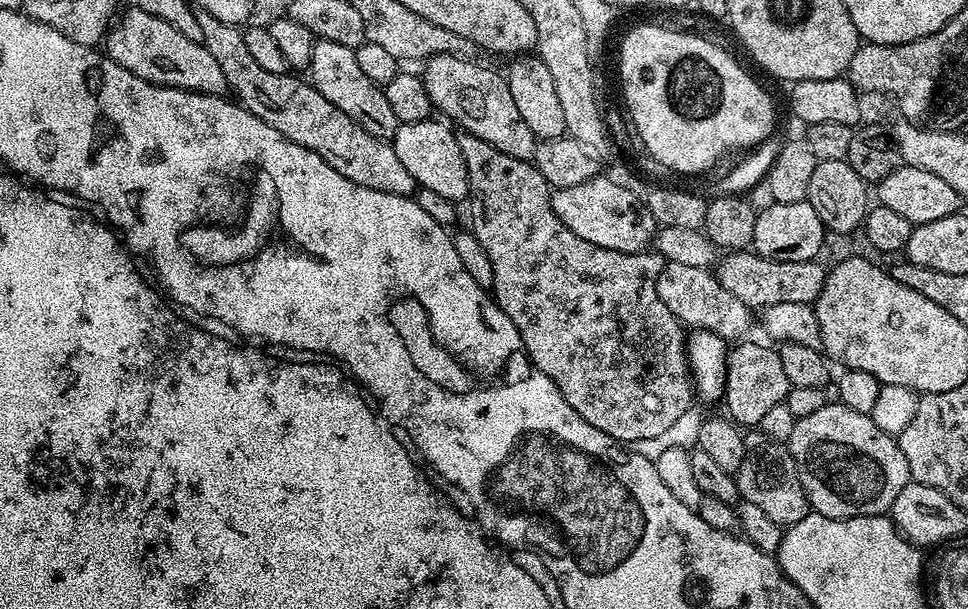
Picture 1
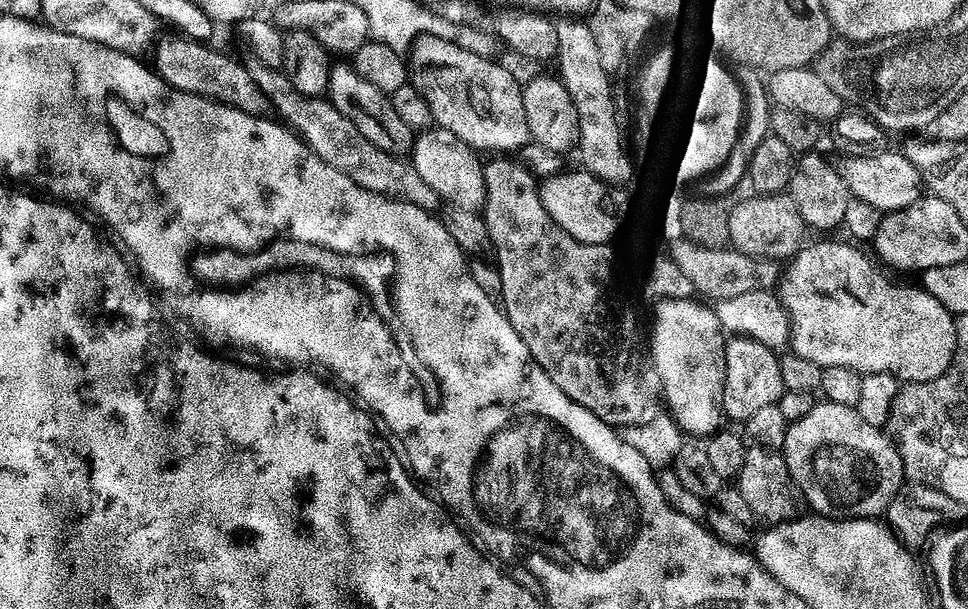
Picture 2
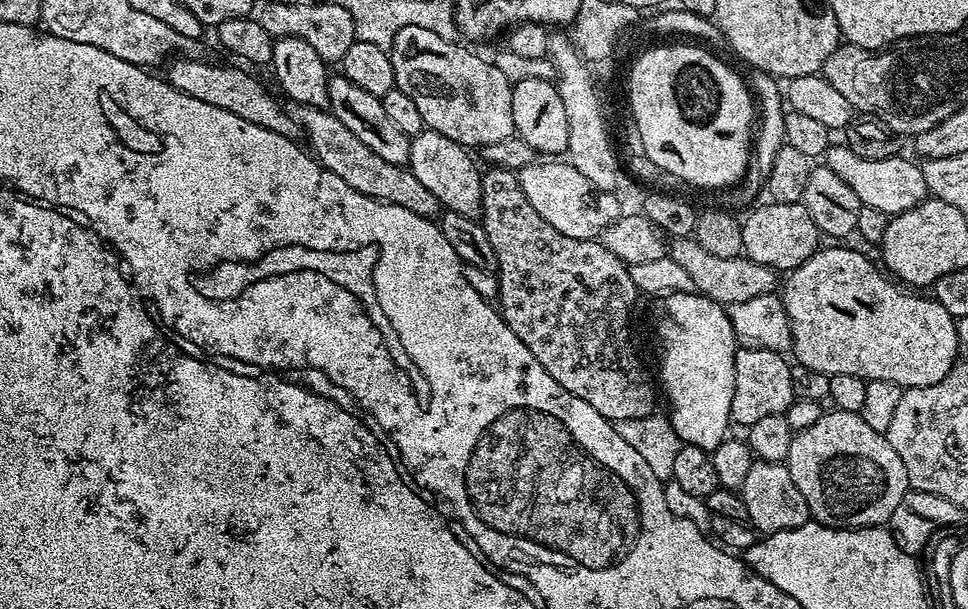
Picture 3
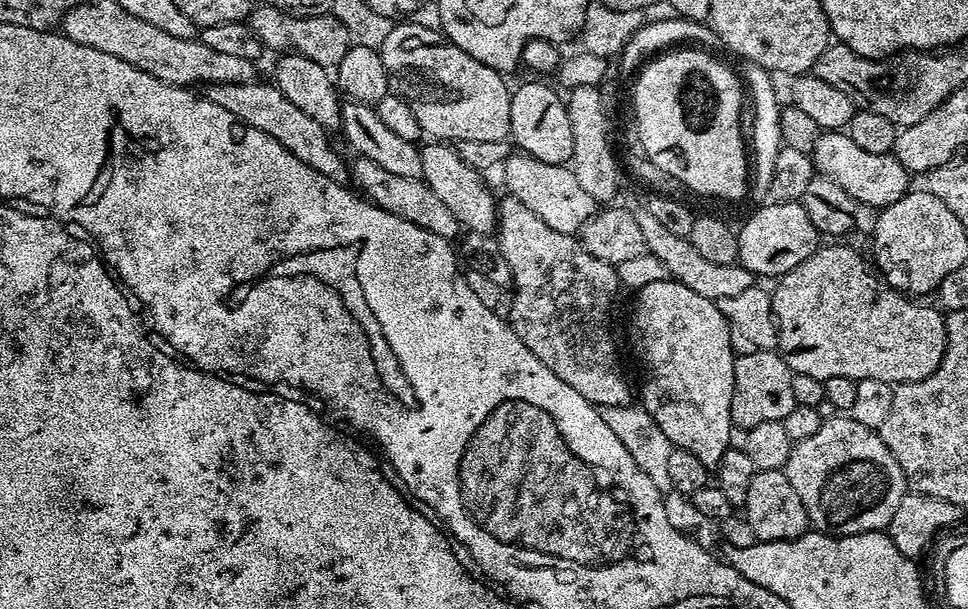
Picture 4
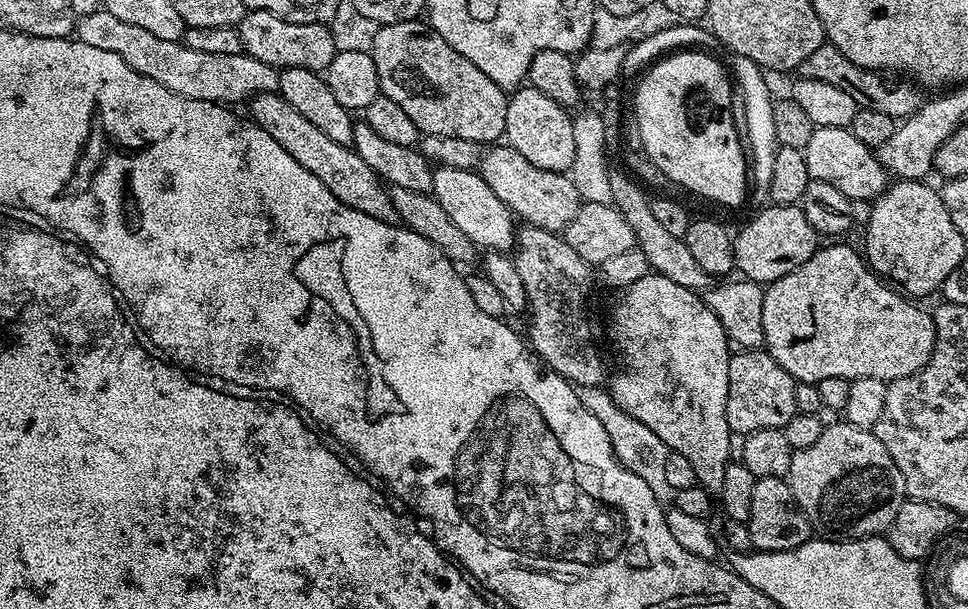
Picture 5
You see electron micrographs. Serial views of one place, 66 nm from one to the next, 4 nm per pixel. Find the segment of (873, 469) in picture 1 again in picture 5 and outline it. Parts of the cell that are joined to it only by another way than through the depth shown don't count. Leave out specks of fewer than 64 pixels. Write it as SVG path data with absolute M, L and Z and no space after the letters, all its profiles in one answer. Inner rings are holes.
M847 422L829 423L822 438L811 446L797 448L792 453L787 482L796 499L796 505L808 515L813 529L822 531L832 538L857 540L863 536L879 536L887 533L894 522L894 514L903 506L906 493L904 479L886 446L878 442L875 431L859 428Z

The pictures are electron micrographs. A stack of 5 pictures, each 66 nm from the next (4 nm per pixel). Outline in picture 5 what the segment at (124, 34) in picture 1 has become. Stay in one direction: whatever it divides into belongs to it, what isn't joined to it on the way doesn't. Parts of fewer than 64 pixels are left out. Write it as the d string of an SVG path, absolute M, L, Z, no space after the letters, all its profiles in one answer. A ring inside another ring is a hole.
M259 92L247 101L246 108L252 123L266 130L266 134L270 134L270 138L274 138L274 142L278 142L282 150L290 154L290 158L306 166L310 174L322 178L322 186L326 186L326 190L330 190L330 194L334 194L338 202L359 212L370 214L370 218L378 218L387 224L397 223L398 217L391 191L349 145L339 144L331 138L326 138L322 130L317 130L308 119L302 118L302 114L298 114L298 110L294 110L290 102L286 102L276 92Z

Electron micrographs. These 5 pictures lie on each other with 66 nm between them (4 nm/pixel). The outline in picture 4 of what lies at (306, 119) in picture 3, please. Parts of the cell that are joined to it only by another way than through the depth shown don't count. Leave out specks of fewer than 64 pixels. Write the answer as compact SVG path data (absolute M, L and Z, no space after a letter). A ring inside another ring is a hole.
M356 156L353 161L350 164L350 176L356 179L355 187L382 210L398 214L406 218L406 222L414 222L414 226L422 226L450 242L461 235L462 225L458 218L450 214L450 209L438 199L434 190L430 190L423 178L402 178L398 174L390 174L390 170L382 170L378 162L370 162L370 158L365 156Z

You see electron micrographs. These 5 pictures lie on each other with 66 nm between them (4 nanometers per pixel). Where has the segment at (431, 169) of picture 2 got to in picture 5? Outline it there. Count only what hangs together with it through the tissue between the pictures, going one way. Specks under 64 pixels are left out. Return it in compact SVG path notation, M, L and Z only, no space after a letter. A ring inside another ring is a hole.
M440 166L433 171L432 177L434 186L431 195L435 196L442 210L450 214L451 220L462 229L462 234L466 234L466 238L470 238L470 242L476 245L477 249L508 252L515 245L517 221L511 210L502 202L502 198L498 198L494 190L486 186L479 171Z

